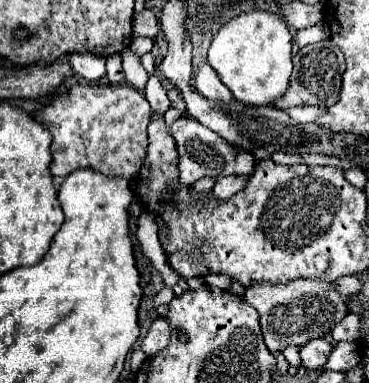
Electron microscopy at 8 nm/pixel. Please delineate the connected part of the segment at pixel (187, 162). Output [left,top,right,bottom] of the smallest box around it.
[171,115,253,185]

